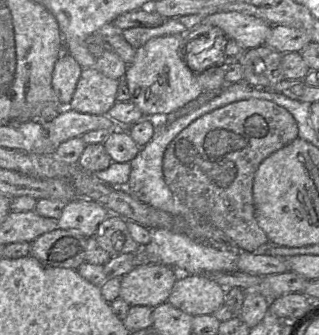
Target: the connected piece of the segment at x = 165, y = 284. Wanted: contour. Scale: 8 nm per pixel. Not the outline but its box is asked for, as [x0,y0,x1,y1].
[120,263,179,306]

